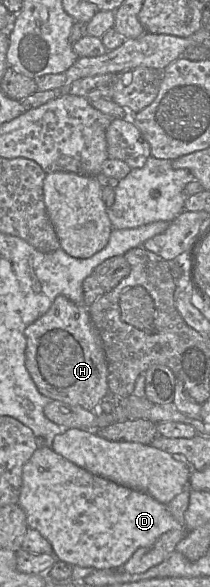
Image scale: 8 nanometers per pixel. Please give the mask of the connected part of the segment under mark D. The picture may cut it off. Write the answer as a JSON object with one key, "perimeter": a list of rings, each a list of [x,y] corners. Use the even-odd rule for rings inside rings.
{"perimeter":[[[48,447],[37,448],[23,466],[18,504],[26,514],[28,527],[38,530],[51,543],[57,560],[95,570],[121,569],[139,548],[150,546],[162,534],[181,527],[167,505],[149,494],[92,474]]]}

